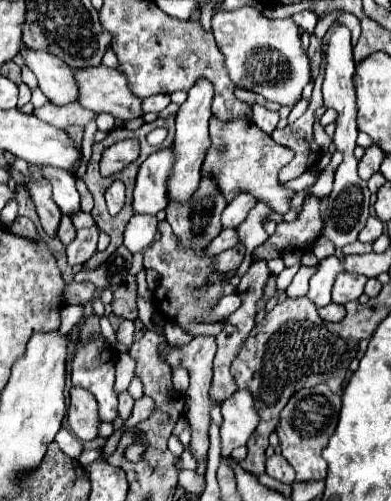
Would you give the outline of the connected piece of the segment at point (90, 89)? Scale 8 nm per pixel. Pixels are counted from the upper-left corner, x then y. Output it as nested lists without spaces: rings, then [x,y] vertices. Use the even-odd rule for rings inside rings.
[[[107,66],[75,70],[75,80],[79,84],[81,106],[95,114],[109,112],[119,120],[131,120],[145,114],[141,110],[143,100],[131,94],[127,78],[123,78],[119,70]]]

